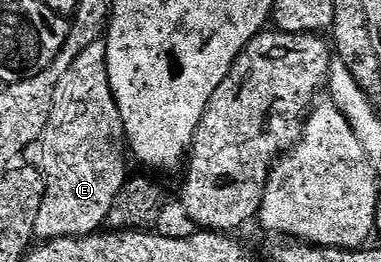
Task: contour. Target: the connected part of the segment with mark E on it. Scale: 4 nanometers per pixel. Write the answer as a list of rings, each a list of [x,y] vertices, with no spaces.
[[[104,41],[83,48],[75,64],[59,80],[39,149],[45,197],[35,216],[34,239],[82,238],[98,233],[127,177],[125,129],[107,76]]]

